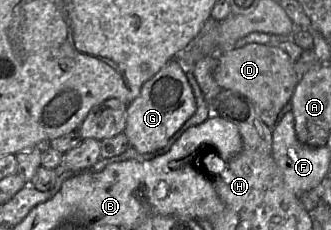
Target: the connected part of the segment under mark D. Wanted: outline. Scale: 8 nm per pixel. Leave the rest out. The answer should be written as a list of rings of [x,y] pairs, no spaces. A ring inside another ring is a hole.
[[[251,43],[217,55],[219,63],[214,73],[216,83],[222,89],[239,92],[248,98],[262,121],[273,128],[277,124],[277,115],[291,101],[299,82],[293,69],[295,61],[285,51],[270,44]]]

